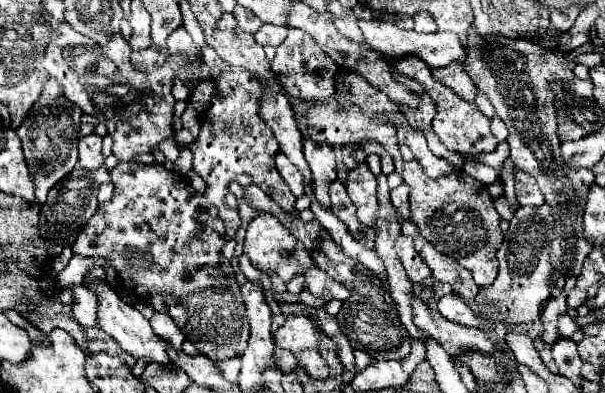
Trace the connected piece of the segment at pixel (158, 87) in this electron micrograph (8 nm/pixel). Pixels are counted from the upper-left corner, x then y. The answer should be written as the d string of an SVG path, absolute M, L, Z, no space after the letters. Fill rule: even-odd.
M59 22L53 24L53 36L45 48L45 70L63 84L65 96L73 104L85 114L97 116L109 128L113 154L121 162L129 162L133 156L151 152L159 142L173 136L171 124L176 100L171 96L171 86L177 78L189 82L191 70L183 54L171 58L155 74L143 74L133 68L131 48L121 32L113 32L105 44L97 44L75 32L67 22Z

